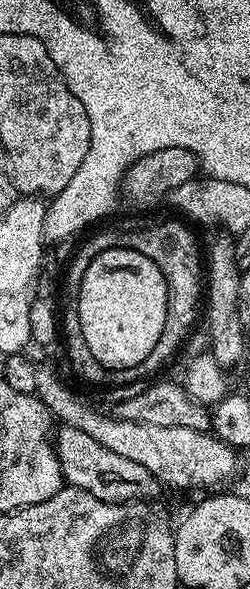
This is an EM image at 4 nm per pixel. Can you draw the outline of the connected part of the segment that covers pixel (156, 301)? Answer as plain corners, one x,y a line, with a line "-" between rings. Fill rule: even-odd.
108,248
86,266
78,298
82,338
104,369
135,370
161,337
167,320
168,287
162,270
133,248

